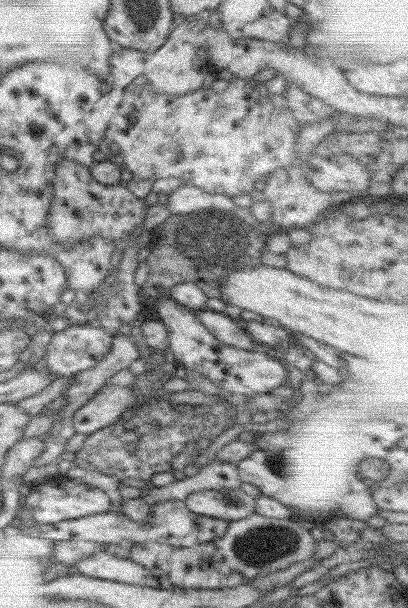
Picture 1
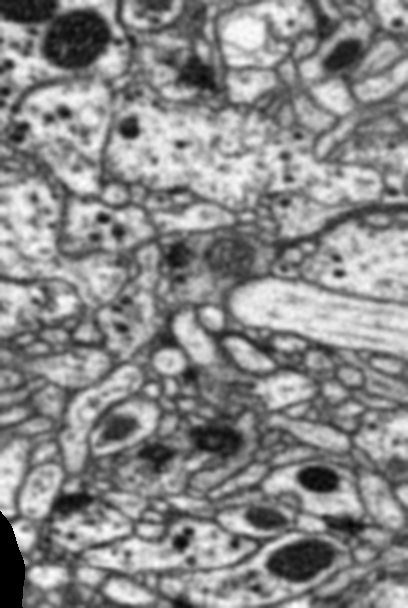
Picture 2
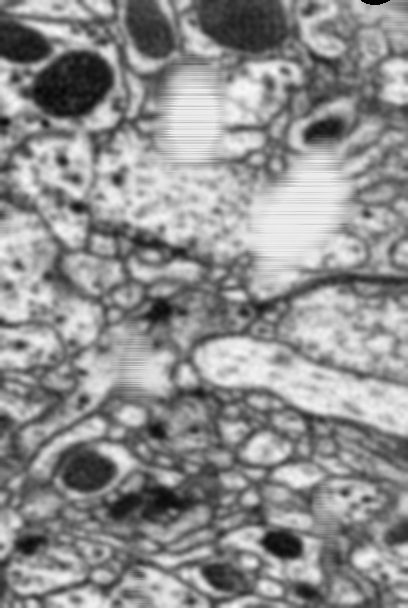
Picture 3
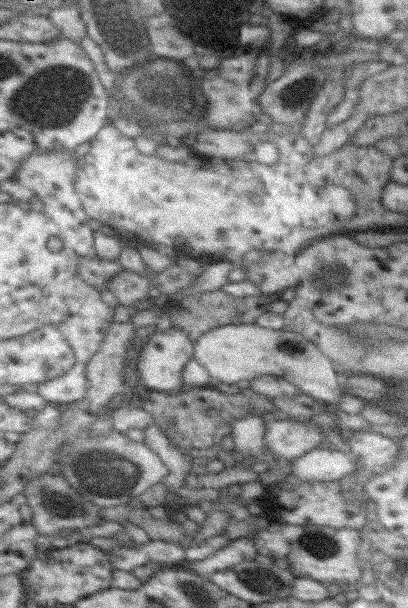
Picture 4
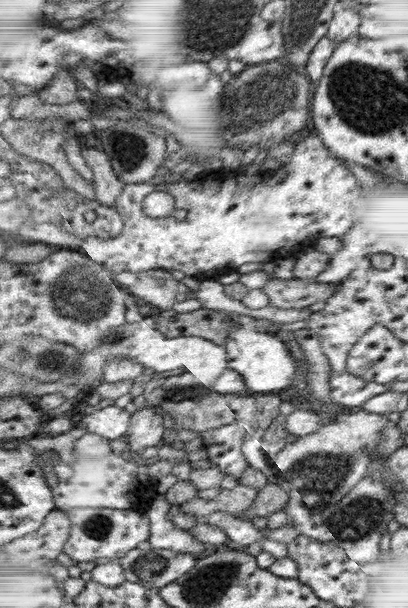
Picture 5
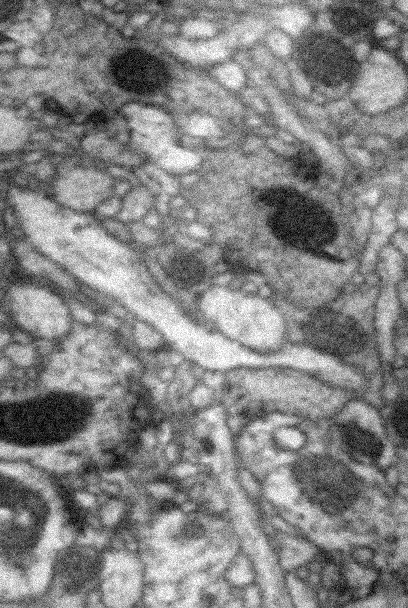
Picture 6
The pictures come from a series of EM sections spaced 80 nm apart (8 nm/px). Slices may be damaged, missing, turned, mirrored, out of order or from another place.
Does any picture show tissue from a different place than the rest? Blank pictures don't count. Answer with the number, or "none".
6

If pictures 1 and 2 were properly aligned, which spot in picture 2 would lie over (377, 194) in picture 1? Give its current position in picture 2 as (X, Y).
(392, 202)

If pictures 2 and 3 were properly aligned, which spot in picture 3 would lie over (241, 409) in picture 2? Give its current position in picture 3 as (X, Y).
(208, 467)

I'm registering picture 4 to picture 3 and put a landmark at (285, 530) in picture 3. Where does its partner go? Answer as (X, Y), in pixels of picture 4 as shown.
(316, 527)

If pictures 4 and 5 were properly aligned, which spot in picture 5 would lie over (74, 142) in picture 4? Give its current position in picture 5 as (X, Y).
(348, 151)

